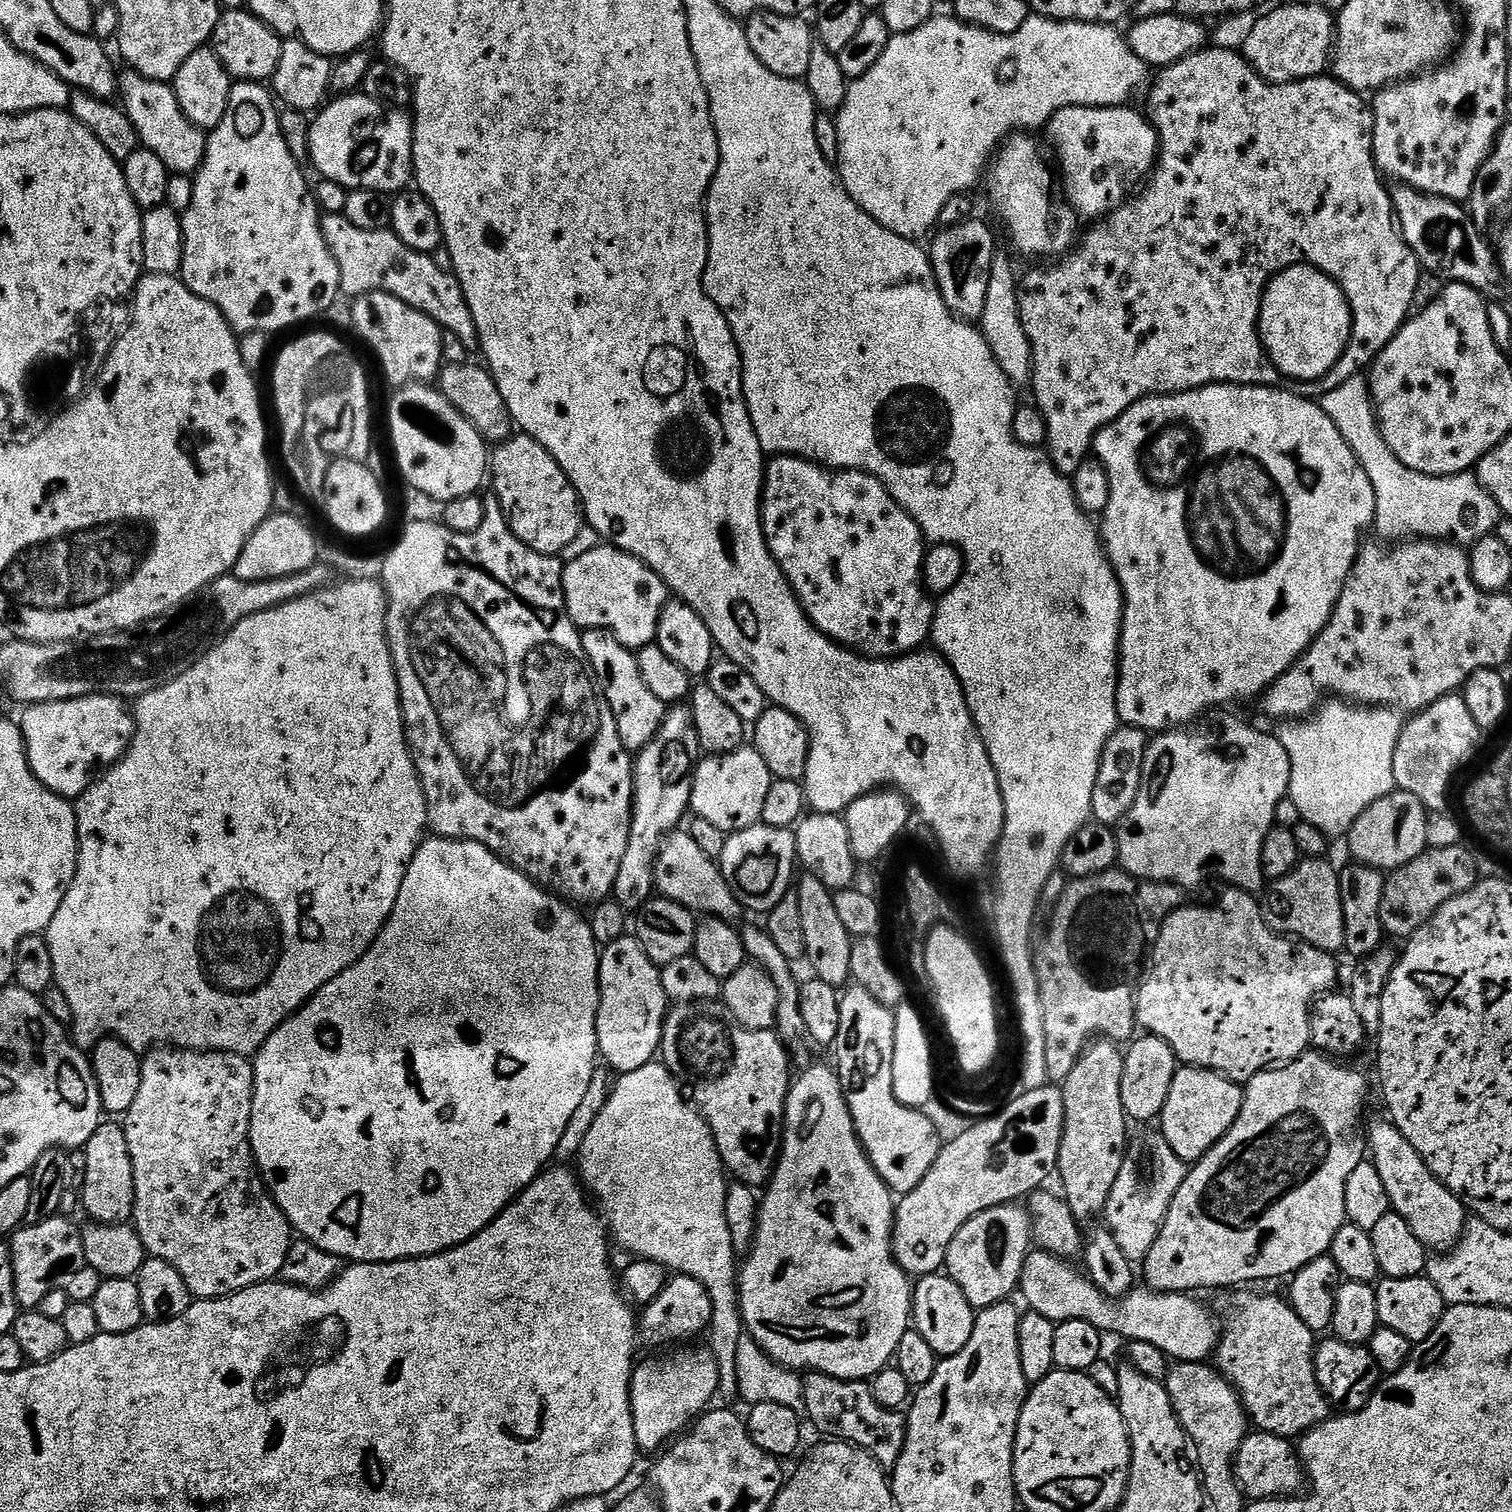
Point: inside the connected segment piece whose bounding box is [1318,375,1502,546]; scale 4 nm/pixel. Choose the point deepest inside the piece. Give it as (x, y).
(1457, 509)

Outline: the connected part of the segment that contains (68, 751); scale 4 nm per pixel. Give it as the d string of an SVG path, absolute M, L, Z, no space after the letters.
M90 695L72 700L48 700L29 705L22 711L18 723L33 774L48 789L67 800L79 799L104 769L115 764L136 732L133 707L121 696Z

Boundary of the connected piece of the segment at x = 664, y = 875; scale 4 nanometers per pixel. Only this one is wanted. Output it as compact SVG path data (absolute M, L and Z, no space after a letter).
M684 830L673 832L660 848L656 859L656 892L663 899L678 902L708 918L736 922L742 915L738 898L720 873L719 863L706 858L704 851L694 843L694 838Z

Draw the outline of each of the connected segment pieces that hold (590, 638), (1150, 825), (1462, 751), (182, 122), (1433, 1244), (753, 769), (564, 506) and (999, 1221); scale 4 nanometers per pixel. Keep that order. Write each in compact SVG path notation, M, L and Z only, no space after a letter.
M585 628L580 641L582 650L586 650L588 661L592 663L602 694L614 714L614 722L618 726L618 738L622 738L622 746L626 746L633 754L642 751L652 741L654 734L658 734L664 721L666 706L662 698L655 696L646 686L646 681L642 678L642 670L638 670L636 652L627 648L608 629Z
M1213 710L1203 717L1195 726L1187 730L1169 730L1159 733L1149 743L1144 755L1144 765L1142 766L1142 782L1138 790L1138 798L1134 806L1120 821L1115 829L1116 841L1120 858L1119 867L1128 875L1141 880L1155 880L1165 884L1176 884L1181 890L1196 888L1207 876L1217 876L1220 880L1225 880L1228 886L1233 889L1259 893L1259 888L1265 887L1266 881L1262 874L1262 842L1266 842L1266 834L1276 824L1276 811L1278 802L1286 799L1288 787L1290 786L1290 754L1286 754L1286 746L1282 746L1279 735L1263 732L1260 728L1255 728L1252 724L1247 724L1240 716L1231 716L1228 710Z
M1463 695L1443 696L1429 708L1415 713L1400 731L1398 746L1394 750L1394 778L1397 789L1414 794L1429 813L1448 812L1448 787L1456 767L1476 748L1482 739L1478 722L1470 715Z
M124 70L118 76L118 96L124 113L134 126L139 143L148 148L162 162L166 162L169 173L191 177L200 168L206 154L208 138L205 129L194 126L182 110L176 97L176 89L163 80L147 80L131 70Z
M1378 1120L1371 1126L1368 1148L1372 1163L1381 1175L1382 1182L1385 1183L1386 1194L1392 1204L1391 1209L1411 1226L1418 1240L1429 1251L1445 1252L1456 1247L1468 1219L1467 1209L1461 1200L1429 1170L1424 1159L1397 1130L1395 1124L1390 1120L1384 1120Z
M742 746L736 752L728 752L724 756L708 756L696 765L696 773L692 775L692 802L690 812L695 819L711 822L725 834L741 832L761 823L762 805L766 803L766 793L770 790L773 776L770 766L762 762L762 754L758 754L751 746Z
M514 434L490 456L490 488L500 504L514 535L544 556L563 553L571 540L585 527L586 517L580 495L566 478L562 466L534 438Z
M1019 1203L994 1206L966 1222L958 1234L954 1234L954 1242L950 1242L950 1250L944 1259L946 1274L958 1286L962 1286L962 1294L979 1310L995 1304L1003 1304L1020 1286L1022 1266L1029 1252L1033 1251L1032 1219Z

